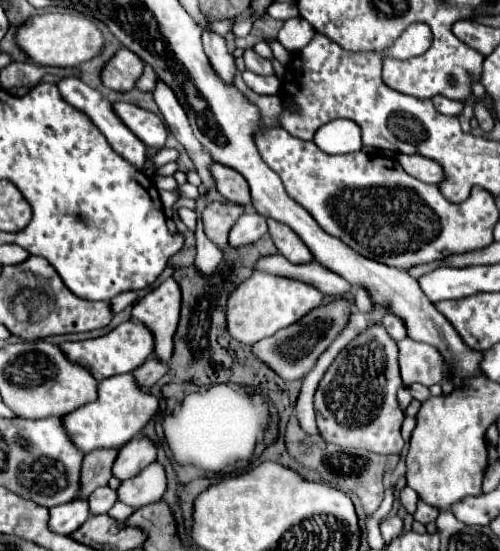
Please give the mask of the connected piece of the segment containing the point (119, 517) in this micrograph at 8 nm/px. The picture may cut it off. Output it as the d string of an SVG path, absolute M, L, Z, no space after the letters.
M118 501L118 503L114 503L114 507L110 509L110 517L112 517L112 519L116 519L118 523L124 523L132 513L134 513L134 509L130 509L128 505L122 505L120 501Z

